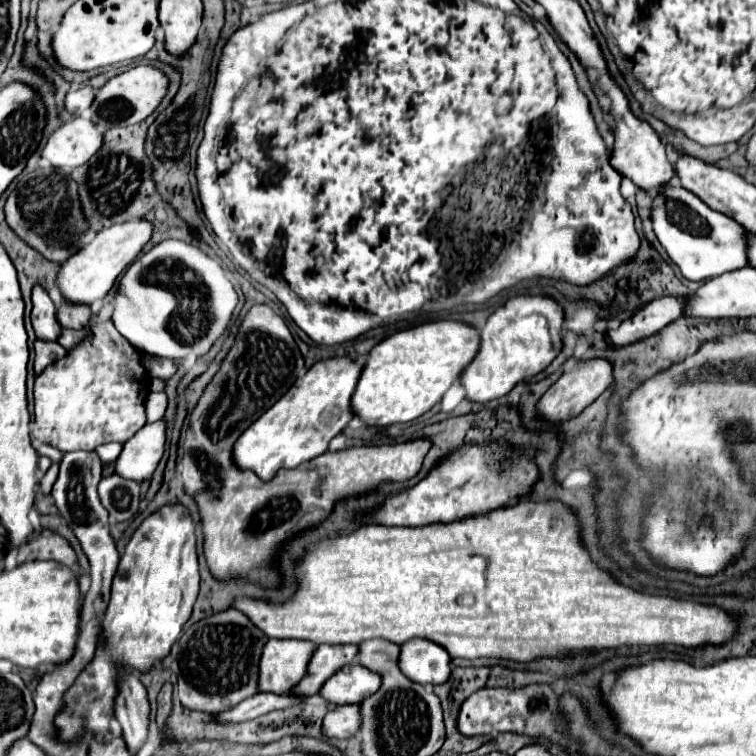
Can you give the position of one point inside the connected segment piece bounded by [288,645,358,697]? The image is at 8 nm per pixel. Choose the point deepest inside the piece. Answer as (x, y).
(327, 659)

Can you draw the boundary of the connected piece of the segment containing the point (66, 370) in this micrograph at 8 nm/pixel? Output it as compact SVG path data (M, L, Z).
M90 323L92 333L68 355L54 365L48 365L42 375L36 377L34 383L34 423L32 435L42 443L48 443L62 453L68 451L94 451L102 443L118 441L126 443L140 427L146 425L144 399L148 395L146 389L146 371L140 365L142 353L136 351L112 325L106 323Z

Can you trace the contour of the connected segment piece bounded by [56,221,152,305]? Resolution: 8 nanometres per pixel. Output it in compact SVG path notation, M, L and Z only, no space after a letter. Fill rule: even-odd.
M126 221L100 231L86 247L76 251L68 261L60 263L56 283L62 299L72 305L94 305L96 301L104 299L116 277L138 257L150 237L152 225L148 221Z

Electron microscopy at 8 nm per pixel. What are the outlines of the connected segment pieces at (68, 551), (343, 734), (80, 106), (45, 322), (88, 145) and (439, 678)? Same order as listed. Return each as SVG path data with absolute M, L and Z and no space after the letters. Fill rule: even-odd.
M36 535L28 545L24 545L24 549L20 549L20 553L18 553L18 563L28 563L32 559L34 561L36 559L54 559L68 567L72 567L76 563L74 549L60 535L52 535L52 537Z
M344 705L326 713L324 735L330 739L350 739L360 727L360 705Z
M82 87L82 89L76 89L76 91L68 91L68 95L64 97L64 109L70 115L80 115L84 109L90 107L92 97L94 97L94 91L90 87Z
M34 287L32 291L32 327L36 333L36 339L40 341L58 341L62 327L56 321L56 307L48 293L42 287Z
M74 117L70 121L66 121L64 125L60 125L48 139L46 147L42 149L42 159L48 159L52 167L78 167L84 165L102 145L102 133L96 131L94 123L82 117Z
M412 639L400 647L400 671L416 683L444 683L450 677L450 655L428 639Z

